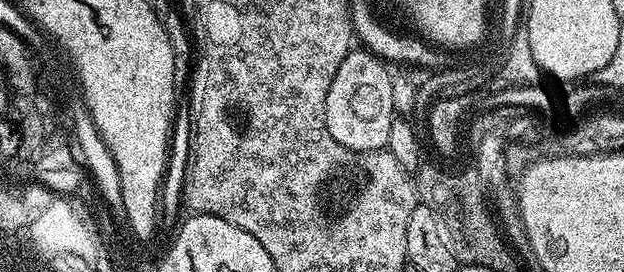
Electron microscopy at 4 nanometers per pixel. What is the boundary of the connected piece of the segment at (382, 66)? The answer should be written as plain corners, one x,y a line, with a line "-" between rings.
353,49
341,61
341,69
333,77
333,85
329,85
329,93
325,97
325,125
333,137
333,141
341,141
345,149
354,151
381,151
389,141
391,120
396,118
393,107
392,90
390,89
391,71
388,64
364,49

